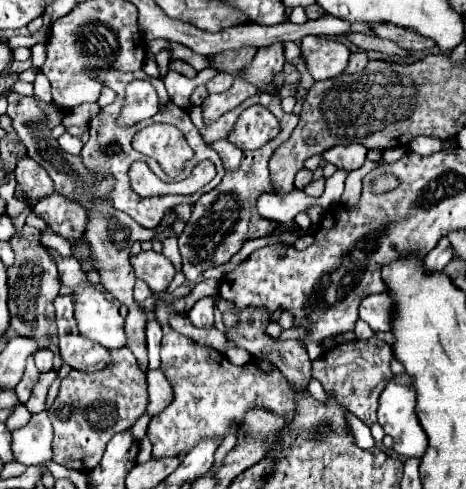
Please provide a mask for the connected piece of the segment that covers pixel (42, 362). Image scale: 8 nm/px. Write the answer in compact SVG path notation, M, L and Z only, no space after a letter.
M38 349L38 351L34 353L34 361L36 361L36 367L38 367L42 373L44 373L44 371L50 371L50 369L54 367L52 359L54 359L54 353L52 353L50 349Z

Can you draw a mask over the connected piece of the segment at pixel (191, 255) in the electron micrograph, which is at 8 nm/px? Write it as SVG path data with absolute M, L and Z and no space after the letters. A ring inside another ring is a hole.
M260 93L260 95L254 95L254 97L246 99L240 107L224 113L214 125L202 127L198 117L196 117L196 125L198 125L200 135L206 143L224 139L230 133L230 129L232 129L234 121L238 119L238 115L250 105L264 105L266 109L270 109L278 117L278 121L282 125L282 133L278 137L274 137L270 143L266 143L264 147L260 147L260 149L244 151L240 167L236 171L232 171L232 173L228 171L224 175L224 179L220 181L220 185L214 187L210 193L204 193L196 201L196 205L192 207L192 217L190 217L188 225L184 227L184 233L178 237L178 247L180 247L180 253L182 253L182 265L184 265L182 271L188 275L190 283L194 283L206 269L230 261L230 257L240 251L240 247L242 247L242 243L246 239L266 237L276 229L274 221L266 221L266 219L262 219L258 215L256 197L262 191L272 191L270 177L268 177L268 159L270 159L270 155L274 153L276 147L280 147L284 141L288 141L294 127L298 125L298 115L284 113L282 107L280 107L280 97L272 97L270 93ZM192 237L194 237L194 245L192 245Z

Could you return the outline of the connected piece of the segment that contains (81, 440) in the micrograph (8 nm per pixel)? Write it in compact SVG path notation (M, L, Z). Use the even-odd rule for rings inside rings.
M128 347L110 349L110 353L112 365L106 365L100 371L80 373L72 369L62 379L56 399L46 409L54 425L54 461L68 469L92 471L100 463L110 437L130 429L130 425L146 411L146 373L138 369L136 357Z

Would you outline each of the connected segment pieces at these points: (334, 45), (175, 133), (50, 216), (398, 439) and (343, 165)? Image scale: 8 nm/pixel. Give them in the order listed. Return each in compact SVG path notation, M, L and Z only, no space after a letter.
M306 35L302 39L300 49L314 81L336 77L348 67L350 49L342 41L318 35Z
M168 123L150 125L134 135L134 149L160 163L168 177L176 177L192 159L194 151L186 143L180 129Z
M58 193L34 203L32 213L64 239L80 237L86 231L86 211L68 199L58 199Z
M406 373L394 375L392 381L386 385L386 389L380 395L380 405L378 405L378 423L382 425L384 433L394 439L394 451L406 457L420 457L424 449L428 449L428 437L424 429L420 429L420 423L414 413L416 405L416 393L412 387L412 381Z
M350 145L350 147L332 147L326 149L322 153L324 161L334 163L338 169L346 169L346 171L354 171L358 167L362 167L362 163L366 161L366 151L364 145Z

